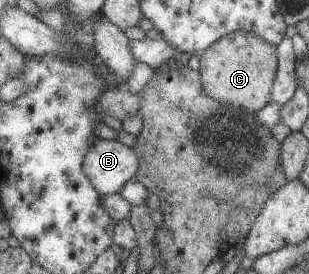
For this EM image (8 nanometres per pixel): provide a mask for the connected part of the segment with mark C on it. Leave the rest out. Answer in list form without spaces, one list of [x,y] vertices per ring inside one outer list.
[[[242,31],[228,33],[209,45],[198,61],[202,90],[216,102],[254,114],[272,101],[272,85],[278,66],[276,46],[262,37]]]

